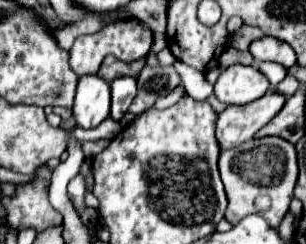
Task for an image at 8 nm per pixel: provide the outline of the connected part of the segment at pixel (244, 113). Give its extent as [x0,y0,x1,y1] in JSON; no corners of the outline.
[216,90,286,150]

